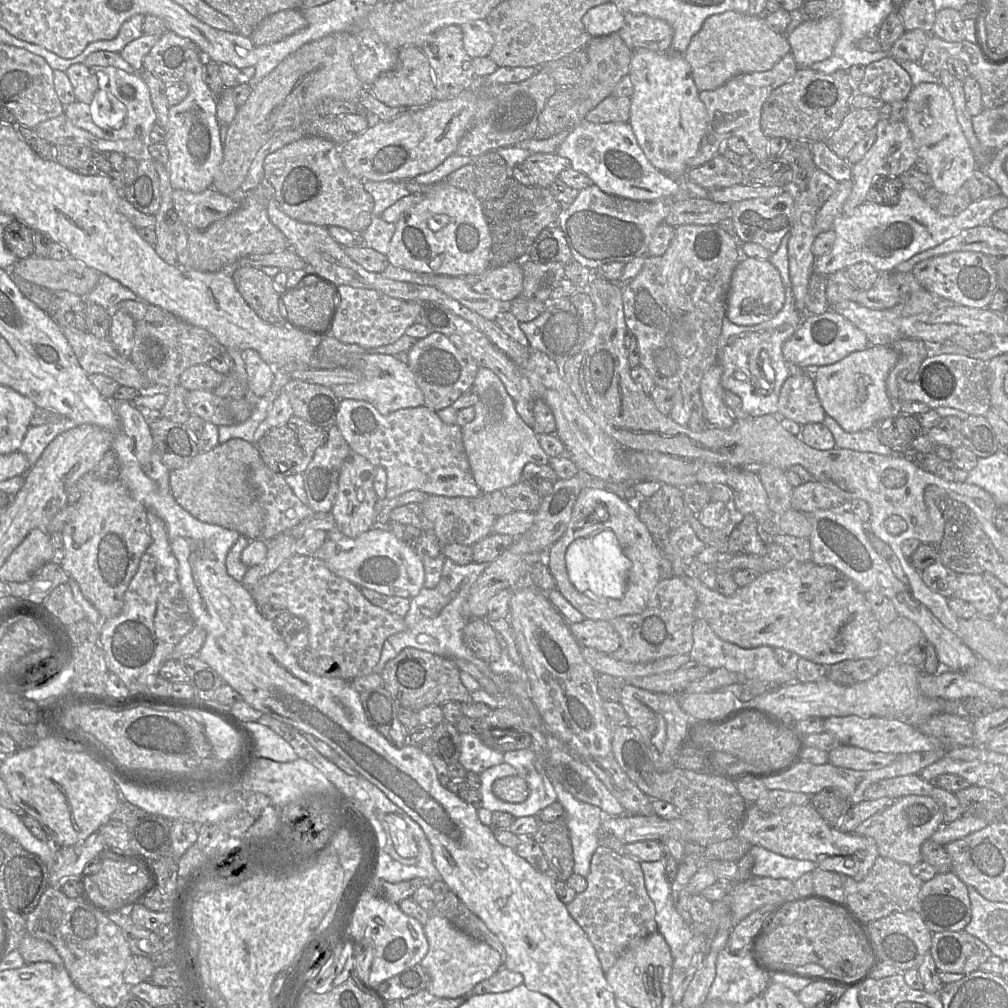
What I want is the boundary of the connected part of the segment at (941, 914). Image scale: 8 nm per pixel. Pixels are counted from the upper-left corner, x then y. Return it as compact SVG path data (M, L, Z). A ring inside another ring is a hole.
M952 871L936 874L923 883L912 910L922 917L933 933L964 930L971 919L971 903L967 886Z

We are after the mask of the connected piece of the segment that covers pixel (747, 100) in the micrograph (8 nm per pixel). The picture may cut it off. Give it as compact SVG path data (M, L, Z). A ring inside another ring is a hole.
M789 52L768 71L740 74L715 90L701 91L699 93L700 99L708 114L707 130L697 154L688 160L688 169L697 168L710 161L722 151L725 142L732 136L742 138L749 151L760 162L769 158L769 138L763 134L760 124L762 107L772 91L791 80L797 70L794 57Z

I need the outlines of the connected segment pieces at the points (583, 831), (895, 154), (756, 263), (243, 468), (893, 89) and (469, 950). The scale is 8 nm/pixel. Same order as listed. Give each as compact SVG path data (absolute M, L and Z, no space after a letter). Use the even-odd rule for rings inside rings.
M550 778L557 801L566 811L566 826L572 845L573 872L587 877L590 871L591 858L600 845L599 828L605 817L599 807L582 802L569 793L555 778Z
M880 119L876 125L877 138L866 155L852 165L851 180L852 191L847 198L842 214L848 214L865 202L866 195L872 187L872 182L880 176L900 177L908 169L912 168L918 159L918 154L909 128L904 121L892 122L888 119Z
M745 258L735 268L727 300L726 317L738 326L754 326L772 319L782 308L785 289L778 270L769 260Z
M231 439L208 452L198 453L186 466L170 471L170 491L176 502L196 519L236 530L250 540L260 538L263 511L248 484L250 467L260 460L255 444Z
M890 56L865 66L862 81L856 86L856 92L881 100L885 104L906 100L913 85L908 72Z
M440 915L428 919L424 925L424 933L428 941L428 952L420 965L428 975L427 990L436 997L461 997L502 967L502 958L495 949L472 938Z

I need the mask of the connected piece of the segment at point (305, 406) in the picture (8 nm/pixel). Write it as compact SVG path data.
M291 379L284 387L293 415L328 431L336 424L340 400L330 387Z

